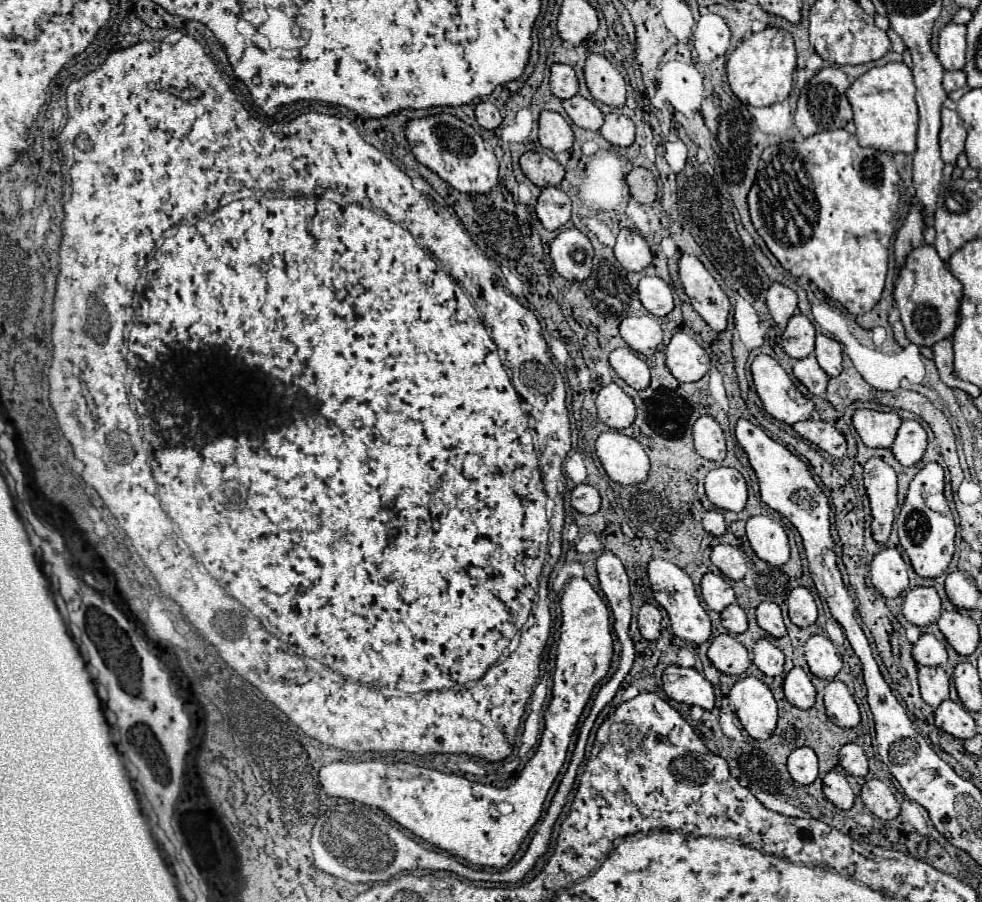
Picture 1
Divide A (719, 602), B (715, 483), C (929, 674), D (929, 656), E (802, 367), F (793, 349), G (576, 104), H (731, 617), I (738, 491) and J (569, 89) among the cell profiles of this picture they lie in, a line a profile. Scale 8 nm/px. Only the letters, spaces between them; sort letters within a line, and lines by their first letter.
A
B I
C
D
E
F
G
H
J

